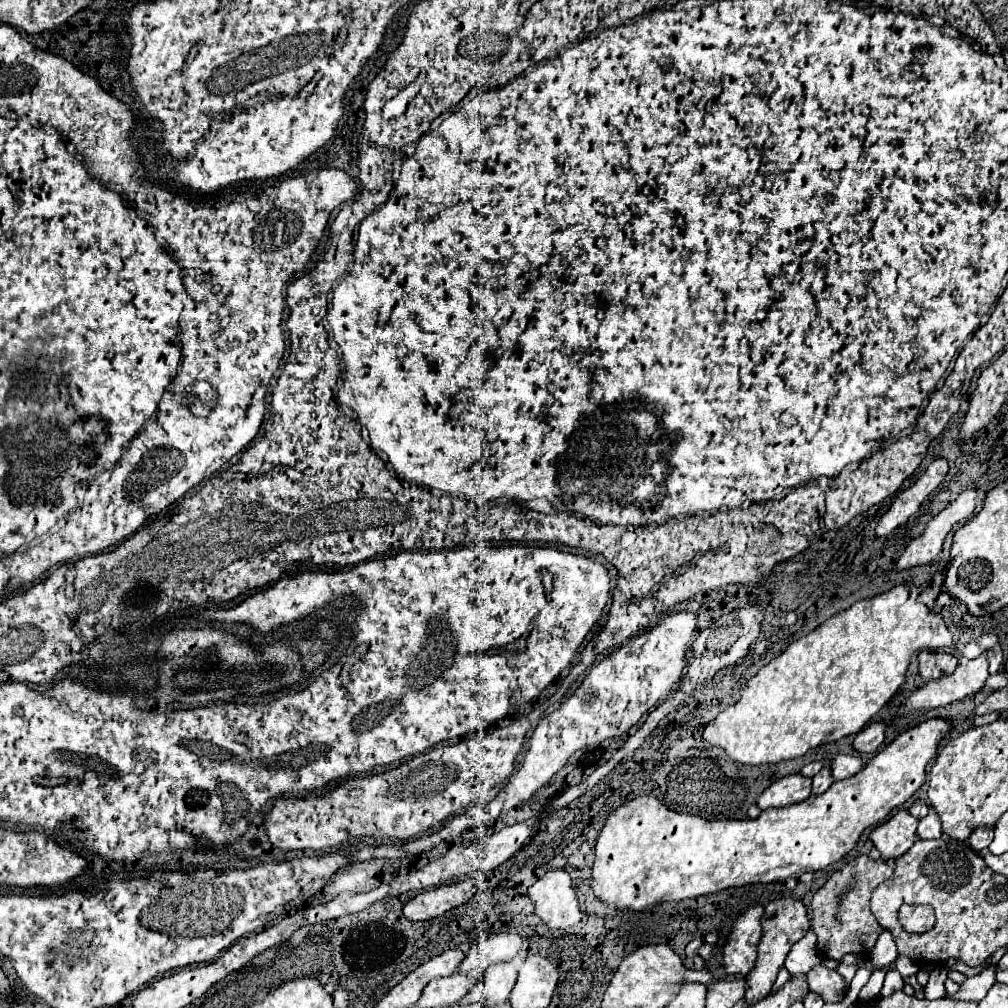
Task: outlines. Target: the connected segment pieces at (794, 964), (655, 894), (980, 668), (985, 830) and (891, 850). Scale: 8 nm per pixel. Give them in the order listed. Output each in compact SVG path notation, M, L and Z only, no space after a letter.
M810 930L798 944L792 946L785 960L785 968L793 974L808 974L814 966L822 964L824 956L816 946L814 932Z
M934 718L934 720L926 720L906 732L902 732L894 742L890 742L882 752L878 752L856 776L852 778L844 778L840 782L834 782L824 794L820 796L810 796L808 800L800 802L800 804L794 804L794 806L786 806L786 808L768 808L764 812L760 812L760 816L754 819L730 819L730 818L717 818L713 820L707 820L706 818L700 818L700 816L692 816L692 814L678 814L674 810L668 810L664 804L660 804L654 796L640 796L640 798L634 798L630 800L628 804L620 806L614 814L608 816L598 840L596 840L596 862L594 862L594 872L592 872L592 890L594 894L606 902L606 904L612 904L616 908L630 908L630 910L646 910L646 906L656 906L664 900L682 900L682 898L696 898L696 896L702 896L702 894L712 894L712 892L720 892L724 888L730 888L730 886L746 886L746 884L768 884L768 882L778 882L778 880L784 880L784 878L798 878L802 876L804 872L810 872L810 870L824 870L826 866L838 862L846 852L850 852L854 848L854 844L858 842L860 834L864 832L866 826L872 826L872 824L878 824L882 822L894 808L902 806L926 780L926 764L930 762L930 758L936 754L936 748L938 748L938 742L950 732L950 722L948 720L942 720L942 718Z
M982 654L976 660L958 664L954 674L930 680L924 686L920 686L916 692L910 694L910 698L904 700L904 704L898 710L898 716L908 716L914 710L946 706L950 702L972 696L984 686L986 678L988 678L988 658L986 654Z
M978 826L972 830L968 844L972 850L976 852L986 852L988 844L992 842L992 834L994 834L994 826Z
M900 810L890 820L876 826L870 834L870 840L880 852L882 860L898 858L916 842L916 828L918 820L908 814L908 810Z

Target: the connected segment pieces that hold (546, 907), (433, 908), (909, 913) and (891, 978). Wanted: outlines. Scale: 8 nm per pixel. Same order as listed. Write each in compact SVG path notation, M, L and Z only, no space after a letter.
M564 870L546 872L534 886L530 886L528 896L536 904L536 914L550 928L568 928L582 918L572 878Z
M472 880L448 884L448 886L438 886L432 890L426 890L412 900L408 900L402 908L402 914L408 920L430 920L436 916L442 916L444 912L468 902L476 894L476 886Z
M906 906L898 920L908 932L928 932L934 926L934 910L930 906Z
M888 970L888 972L886 972L886 980L884 980L884 988L882 988L880 996L882 996L882 998L884 998L884 996L890 996L892 992L902 990L902 986L904 986L902 976L900 976L896 970Z

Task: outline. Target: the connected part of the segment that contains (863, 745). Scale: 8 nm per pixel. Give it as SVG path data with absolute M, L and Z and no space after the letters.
M874 722L874 724L868 724L864 730L860 730L856 734L854 750L858 750L858 752L876 752L882 742L884 742L884 724Z

